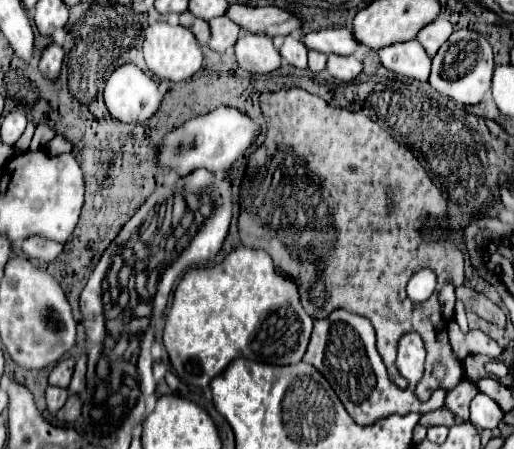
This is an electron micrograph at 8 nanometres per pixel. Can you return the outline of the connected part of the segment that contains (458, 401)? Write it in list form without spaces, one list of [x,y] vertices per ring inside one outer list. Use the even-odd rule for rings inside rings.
[[[337,309],[333,311],[329,317],[325,319],[317,319],[315,321],[315,327],[313,327],[313,335],[311,335],[311,343],[307,347],[307,353],[303,357],[305,363],[313,365],[327,381],[329,385],[337,391],[337,397],[341,399],[341,403],[345,405],[345,409],[349,411],[349,415],[355,419],[355,423],[359,425],[371,425],[375,423],[377,419],[381,417],[387,417],[387,415],[407,415],[408,413],[427,413],[441,407],[444,401],[444,407],[447,407],[450,411],[459,416],[464,422],[469,421],[469,407],[472,399],[477,394],[477,387],[463,379],[463,383],[459,383],[457,387],[453,388],[446,394],[443,389],[435,391],[435,395],[427,402],[421,402],[415,395],[415,389],[399,389],[387,375],[387,369],[385,369],[385,363],[383,359],[379,357],[379,351],[375,349],[375,331],[371,327],[371,323],[359,315],[351,315],[349,311],[343,311],[343,309]]]

